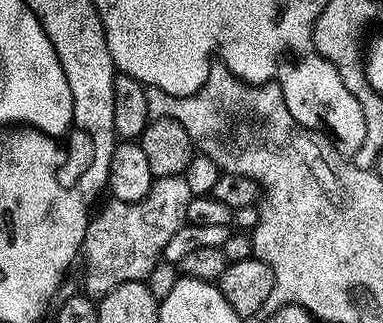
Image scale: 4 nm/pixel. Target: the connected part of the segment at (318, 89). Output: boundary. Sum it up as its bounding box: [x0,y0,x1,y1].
[279,51,366,151]

